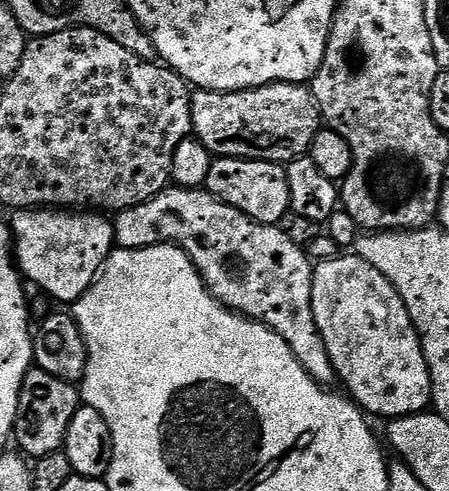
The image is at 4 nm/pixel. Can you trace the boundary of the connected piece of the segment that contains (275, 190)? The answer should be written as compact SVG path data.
M245 155L240 157L217 156L208 166L206 188L220 201L241 209L254 221L262 225L276 225L289 216L292 200L288 186L288 170L283 164L263 161L263 156Z

